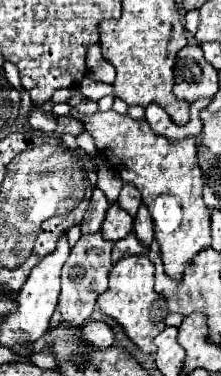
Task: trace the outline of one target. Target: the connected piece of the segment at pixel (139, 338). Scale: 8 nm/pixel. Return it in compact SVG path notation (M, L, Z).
M145 255L123 257L119 263L111 267L109 287L97 299L99 309L123 327L127 337L141 349L141 353L155 353L153 339L157 333L165 329L165 317L169 313L167 301L153 291L153 281L155 281L155 267Z

